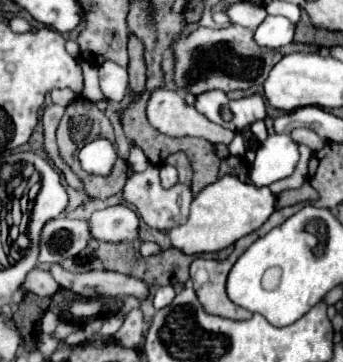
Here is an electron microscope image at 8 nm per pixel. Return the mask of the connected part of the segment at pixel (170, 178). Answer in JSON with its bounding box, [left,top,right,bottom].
[160,165,178,187]

